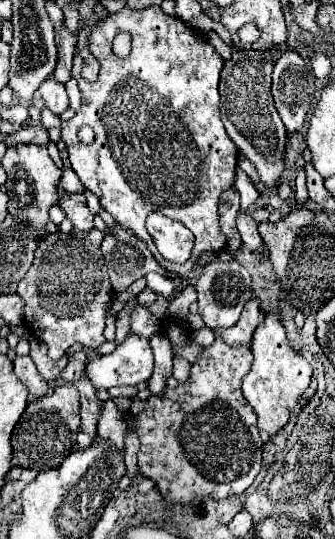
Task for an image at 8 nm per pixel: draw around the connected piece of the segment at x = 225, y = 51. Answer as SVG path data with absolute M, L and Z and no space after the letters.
M209 31L205 37L207 37L207 41L215 47L215 51L217 51L225 61L229 61L229 59L231 59L233 49L231 49L231 47L229 47L229 45L227 45L227 43L225 43L225 41L215 33L215 31Z

